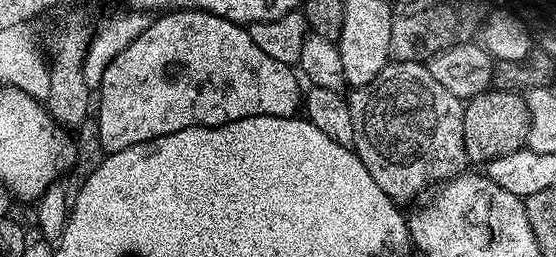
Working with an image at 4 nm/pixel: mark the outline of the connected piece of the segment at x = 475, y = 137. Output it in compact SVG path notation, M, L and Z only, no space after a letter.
M491 89L480 93L464 107L464 145L467 160L471 164L485 165L501 155L523 150L526 147L529 124L526 100L519 92Z

